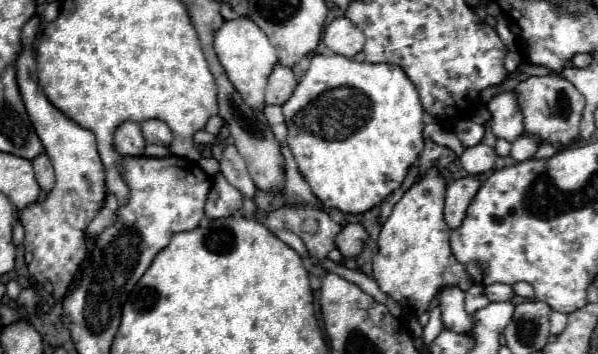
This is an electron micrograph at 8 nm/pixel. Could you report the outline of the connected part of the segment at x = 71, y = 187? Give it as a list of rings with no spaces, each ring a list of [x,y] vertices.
[[[34,18],[28,28],[24,28],[24,36],[22,36],[24,50],[18,56],[18,86],[20,86],[22,100],[26,104],[28,116],[34,124],[34,130],[38,132],[38,138],[42,140],[44,152],[52,160],[52,166],[56,172],[56,184],[46,194],[44,200],[24,208],[20,222],[26,232],[24,248],[32,252],[32,262],[28,264],[30,276],[40,284],[48,280],[54,286],[52,296],[56,300],[62,300],[74,276],[78,274],[80,264],[86,258],[86,250],[88,250],[86,226],[94,220],[98,210],[104,206],[108,188],[106,188],[104,166],[96,150],[96,136],[90,130],[68,120],[58,108],[54,108],[36,82],[36,60],[32,52],[36,26],[38,26],[38,18]]]

